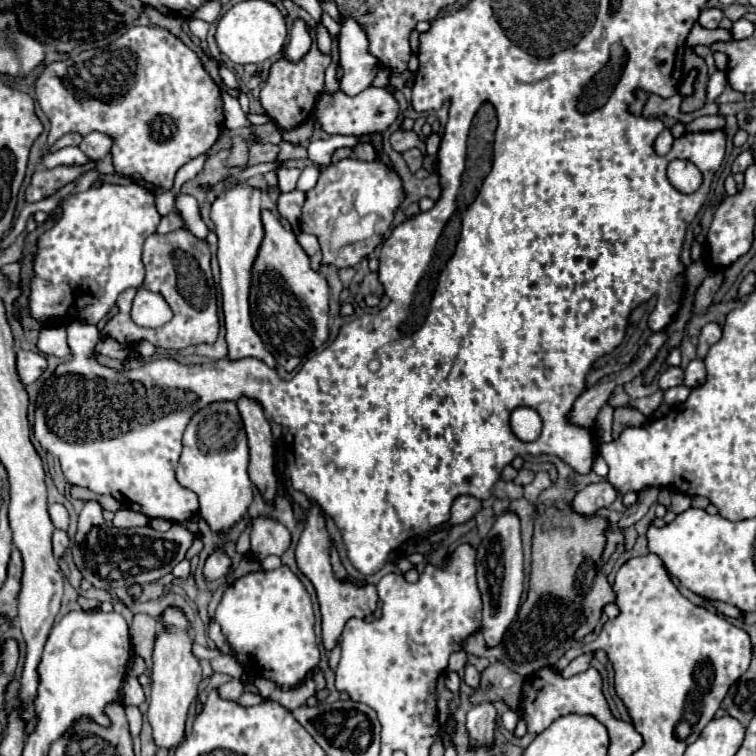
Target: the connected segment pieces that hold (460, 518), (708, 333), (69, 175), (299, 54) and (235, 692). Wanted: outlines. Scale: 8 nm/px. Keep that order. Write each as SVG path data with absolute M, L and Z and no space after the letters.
M462 495L454 501L452 505L452 517L450 517L450 523L452 525L458 525L458 523L466 523L470 521L478 511L482 509L482 501L472 497L472 495Z
M708 323L702 327L698 337L698 359L704 359L708 349L722 337L722 329L716 323Z
M84 165L84 169L64 169L64 167L54 167L54 169L44 169L44 171L36 171L32 175L32 181L26 189L26 201L28 203L34 203L34 201L40 201L48 195L52 195L54 191L58 191L62 185L70 183L70 181L76 181L84 171L92 169L92 165Z
M298 17L292 25L292 33L290 33L290 43L288 47L282 51L282 57L296 63L300 61L308 51L310 51L310 45L312 45L312 35L310 35L310 27L308 23Z
M232 679L230 683L224 683L224 685L220 685L220 689L218 689L218 695L220 695L222 699L236 701L236 699L242 695L242 691L244 691L244 687L242 687L240 679Z

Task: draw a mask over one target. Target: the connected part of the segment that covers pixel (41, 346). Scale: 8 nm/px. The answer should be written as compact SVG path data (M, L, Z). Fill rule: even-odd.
M44 327L44 329L40 329L40 337L38 337L38 345L36 347L44 355L68 357L66 329L64 327Z

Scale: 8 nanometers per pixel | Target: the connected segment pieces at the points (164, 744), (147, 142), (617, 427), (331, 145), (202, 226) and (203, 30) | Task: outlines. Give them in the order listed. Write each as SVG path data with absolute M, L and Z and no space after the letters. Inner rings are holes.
M166 609L162 617L170 631L162 631L154 647L152 665L152 693L148 707L148 721L152 725L152 739L158 749L170 749L182 743L188 709L196 697L198 683L202 681L202 669L198 659L192 655L192 639L188 635L188 621L178 609Z
M132 27L110 43L106 51L92 49L68 61L46 65L38 75L34 89L42 111L52 123L48 145L72 131L80 135L100 131L112 139L110 153L118 175L140 175L166 191L172 191L176 171L182 165L210 151L224 125L218 85L204 71L198 55L162 27Z
M616 407L614 409L614 425L612 425L612 439L618 439L626 427L640 427L646 425L648 419L634 407Z
M328 137L328 139L322 139L322 141L312 141L308 145L308 159L318 165L318 167L324 167L330 163L330 157L336 149L340 147L354 147L358 143L356 137Z
M178 193L176 195L176 211L180 213L184 225L188 231L192 231L196 237L200 239L206 239L208 235L208 227L206 223L202 221L202 215L200 215L200 205L196 201L196 197L192 195L182 195Z
M191 15L188 17L188 25L191 33L200 39L200 46L204 49L207 55L211 56L208 44L206 42L207 34L210 29L210 24Z

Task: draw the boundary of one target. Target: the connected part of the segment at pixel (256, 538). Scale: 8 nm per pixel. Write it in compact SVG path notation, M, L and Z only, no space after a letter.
M254 517L250 531L250 557L264 561L268 555L282 555L290 545L288 529L268 517Z

